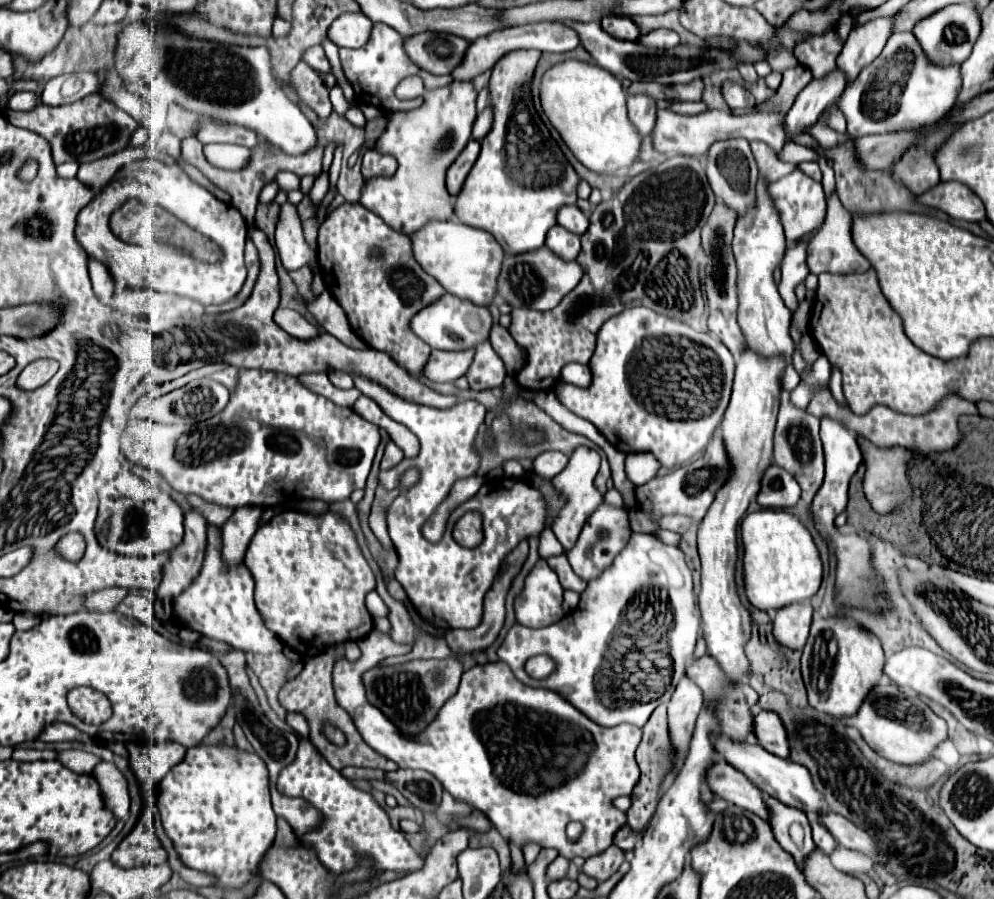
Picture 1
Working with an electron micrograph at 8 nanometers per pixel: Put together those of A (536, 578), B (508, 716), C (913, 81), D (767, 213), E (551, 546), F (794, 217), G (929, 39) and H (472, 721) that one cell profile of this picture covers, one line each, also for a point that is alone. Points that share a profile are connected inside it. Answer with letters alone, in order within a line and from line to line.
A
B H
C
D
E
F
G

